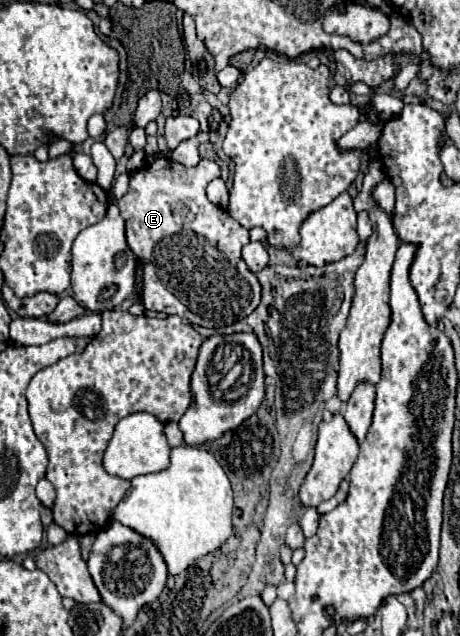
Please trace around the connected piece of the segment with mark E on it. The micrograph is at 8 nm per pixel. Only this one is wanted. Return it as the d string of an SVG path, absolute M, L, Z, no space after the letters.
M161 156L151 166L131 174L129 190L117 202L119 212L125 220L127 244L133 250L133 254L143 262L145 308L165 314L177 314L189 320L191 324L207 328L221 328L233 324L235 320L247 318L261 302L261 284L241 258L241 250L249 242L249 230L243 228L235 218L231 218L225 208L219 208L213 202L209 202L205 194L207 184L219 176L221 170L213 160L203 158L197 166L185 168L183 164L167 156Z

